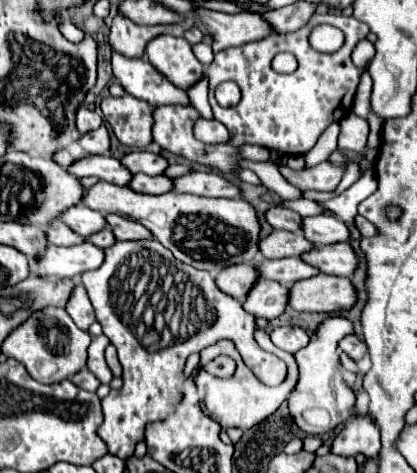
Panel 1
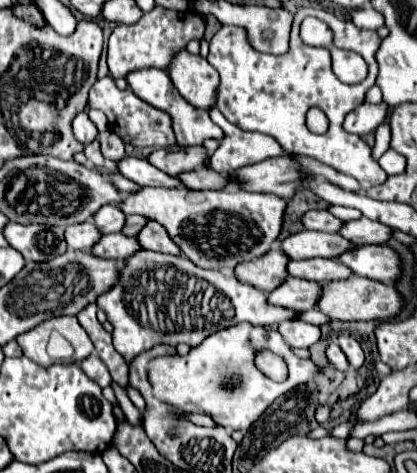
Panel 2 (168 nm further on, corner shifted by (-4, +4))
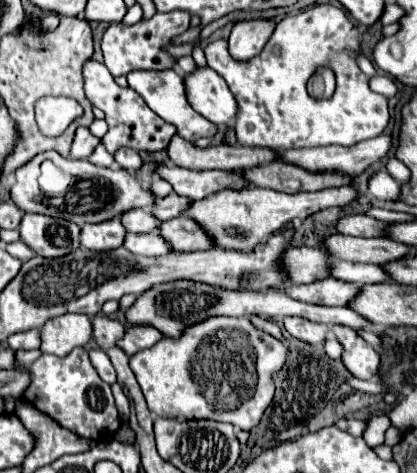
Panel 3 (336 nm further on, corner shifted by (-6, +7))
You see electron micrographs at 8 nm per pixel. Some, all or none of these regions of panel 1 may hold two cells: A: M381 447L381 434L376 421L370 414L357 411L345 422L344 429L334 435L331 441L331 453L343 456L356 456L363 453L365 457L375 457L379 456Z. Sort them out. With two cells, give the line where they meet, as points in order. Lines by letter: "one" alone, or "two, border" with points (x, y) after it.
A: one

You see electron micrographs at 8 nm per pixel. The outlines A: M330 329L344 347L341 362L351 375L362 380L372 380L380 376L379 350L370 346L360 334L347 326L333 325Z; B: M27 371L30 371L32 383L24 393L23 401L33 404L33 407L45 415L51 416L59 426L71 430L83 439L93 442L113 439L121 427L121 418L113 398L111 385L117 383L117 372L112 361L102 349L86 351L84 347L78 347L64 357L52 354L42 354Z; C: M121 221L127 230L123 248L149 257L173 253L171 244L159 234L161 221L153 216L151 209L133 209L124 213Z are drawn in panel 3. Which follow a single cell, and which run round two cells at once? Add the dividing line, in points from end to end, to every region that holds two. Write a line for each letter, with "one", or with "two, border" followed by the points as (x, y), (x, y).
A: one
B: two, border (89, 352), (88, 358), (92, 367), (102, 379), (111, 384)
C: two, border (158, 231), (142, 232), (127, 233)

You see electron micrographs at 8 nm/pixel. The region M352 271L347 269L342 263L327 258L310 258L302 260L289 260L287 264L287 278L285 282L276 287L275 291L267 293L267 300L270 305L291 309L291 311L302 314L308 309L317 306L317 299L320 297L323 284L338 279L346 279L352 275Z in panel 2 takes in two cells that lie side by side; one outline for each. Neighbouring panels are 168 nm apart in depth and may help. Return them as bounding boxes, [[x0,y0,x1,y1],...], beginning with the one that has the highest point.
[[287,258,352,284],[267,276,323,314]]

